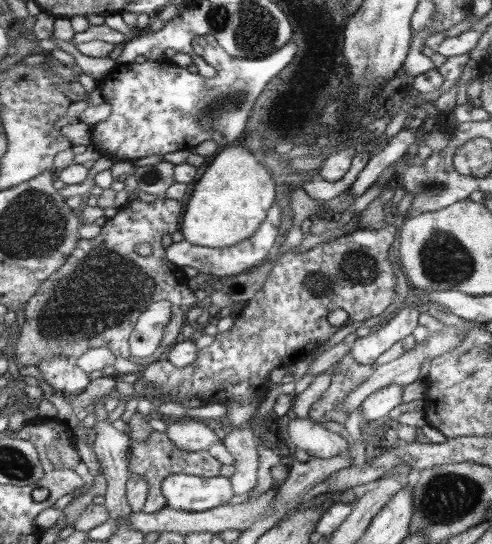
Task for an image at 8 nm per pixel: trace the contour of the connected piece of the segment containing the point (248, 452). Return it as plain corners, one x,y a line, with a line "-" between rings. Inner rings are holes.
252,426
233,428
222,440
234,456
234,466
237,467
229,478
234,490
234,496
246,494
256,486
258,478
258,444
254,441

